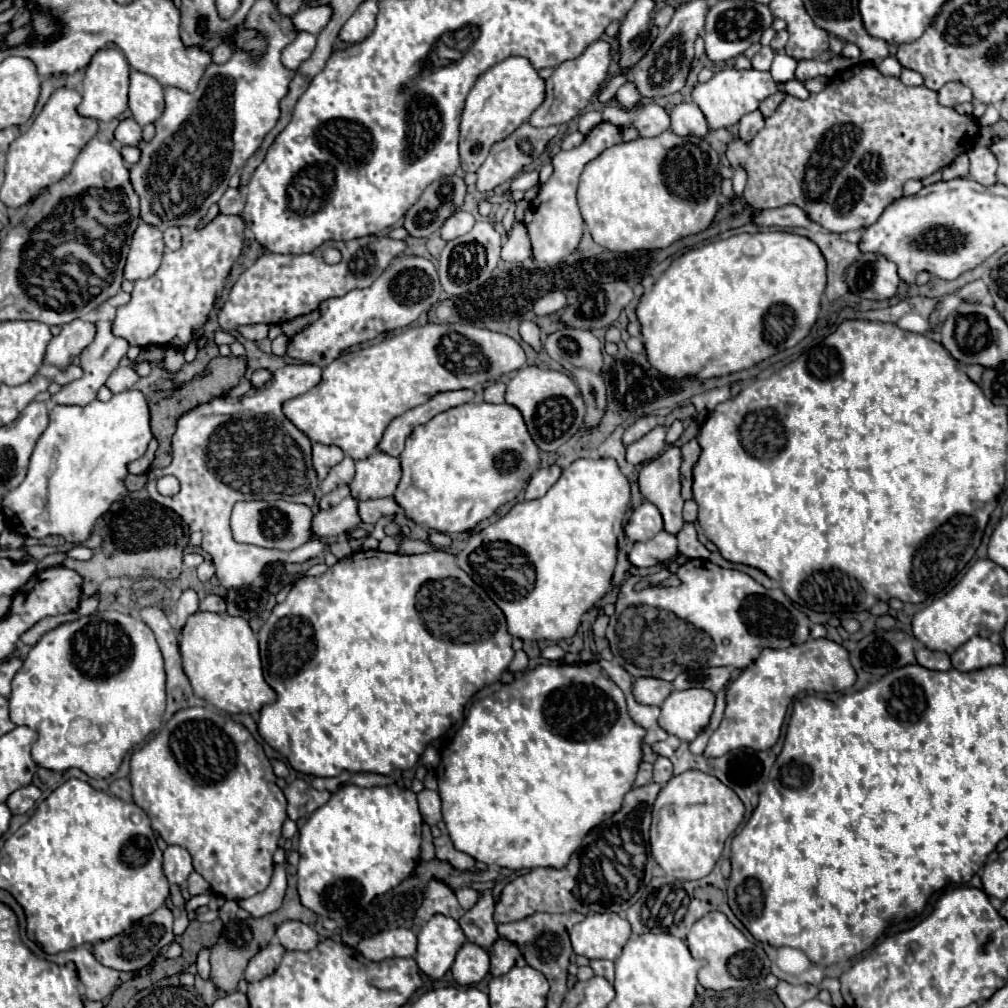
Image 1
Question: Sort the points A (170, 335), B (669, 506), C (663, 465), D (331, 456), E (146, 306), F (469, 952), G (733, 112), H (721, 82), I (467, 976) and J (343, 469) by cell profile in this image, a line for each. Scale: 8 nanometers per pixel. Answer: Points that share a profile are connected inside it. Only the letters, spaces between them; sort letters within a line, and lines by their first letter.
A E
B C
D
F I
G H
J

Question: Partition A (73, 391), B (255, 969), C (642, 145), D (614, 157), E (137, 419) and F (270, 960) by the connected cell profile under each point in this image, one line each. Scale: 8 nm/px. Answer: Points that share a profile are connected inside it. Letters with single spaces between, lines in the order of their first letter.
A
B F
C D
E

